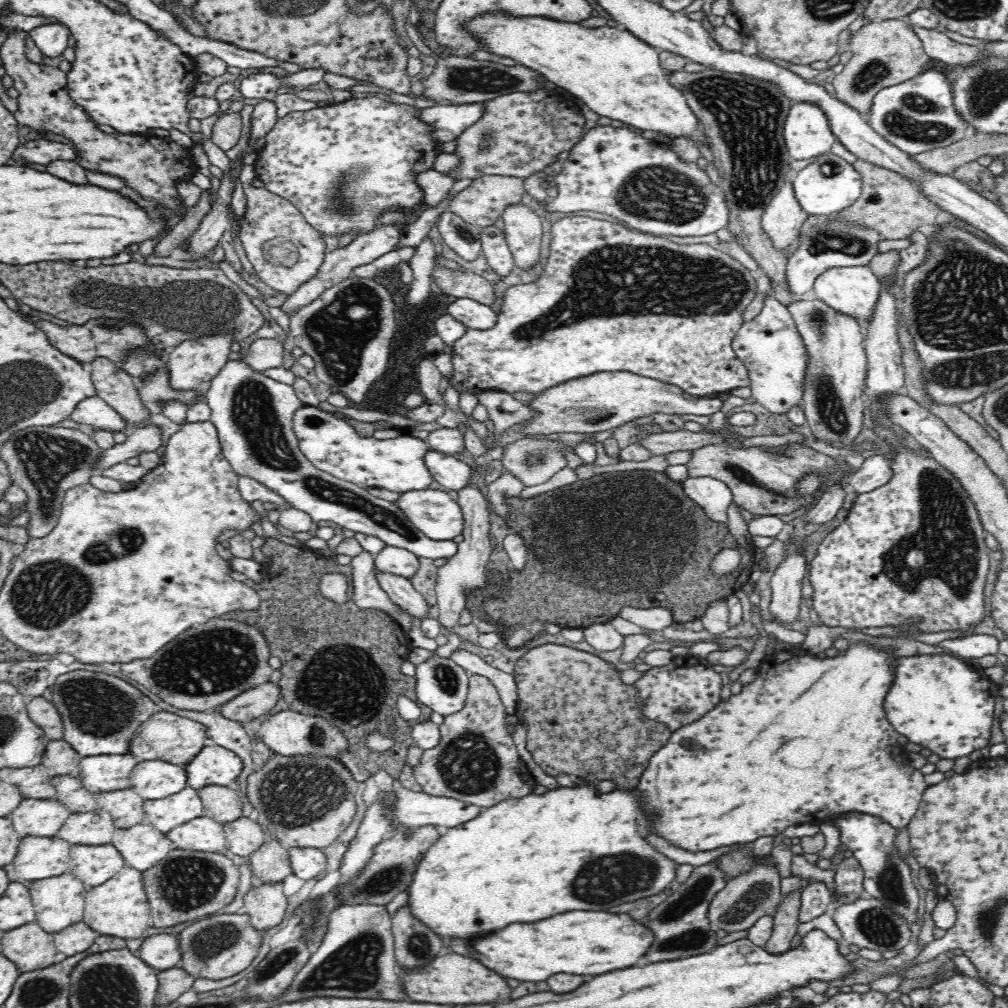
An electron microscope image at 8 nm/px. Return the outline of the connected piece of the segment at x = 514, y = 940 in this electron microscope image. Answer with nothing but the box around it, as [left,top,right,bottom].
[470,912,652,982]

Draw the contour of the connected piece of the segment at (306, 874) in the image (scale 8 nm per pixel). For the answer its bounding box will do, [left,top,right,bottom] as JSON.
[287,847,326,881]

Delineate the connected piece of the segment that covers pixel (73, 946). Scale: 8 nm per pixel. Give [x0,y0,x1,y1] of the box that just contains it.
[53,921,100,957]

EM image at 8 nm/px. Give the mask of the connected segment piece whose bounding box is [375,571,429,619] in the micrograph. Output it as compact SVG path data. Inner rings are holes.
M375 571L375 575L380 586L387 592L387 595L403 610L406 610L411 616L418 619L428 618L429 605L426 599L414 589L414 586L408 579L380 571Z

